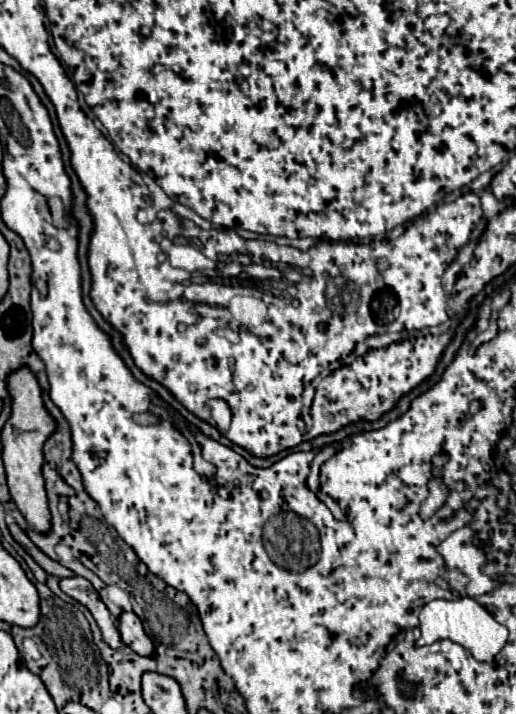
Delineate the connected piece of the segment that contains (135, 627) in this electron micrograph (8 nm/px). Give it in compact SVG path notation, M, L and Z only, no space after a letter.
M122 613L120 615L120 621L118 621L118 629L120 629L120 635L122 635L122 641L132 649L136 651L138 655L146 655L146 657L152 657L152 639L144 633L144 627L142 627L142 621L136 617L136 613Z

